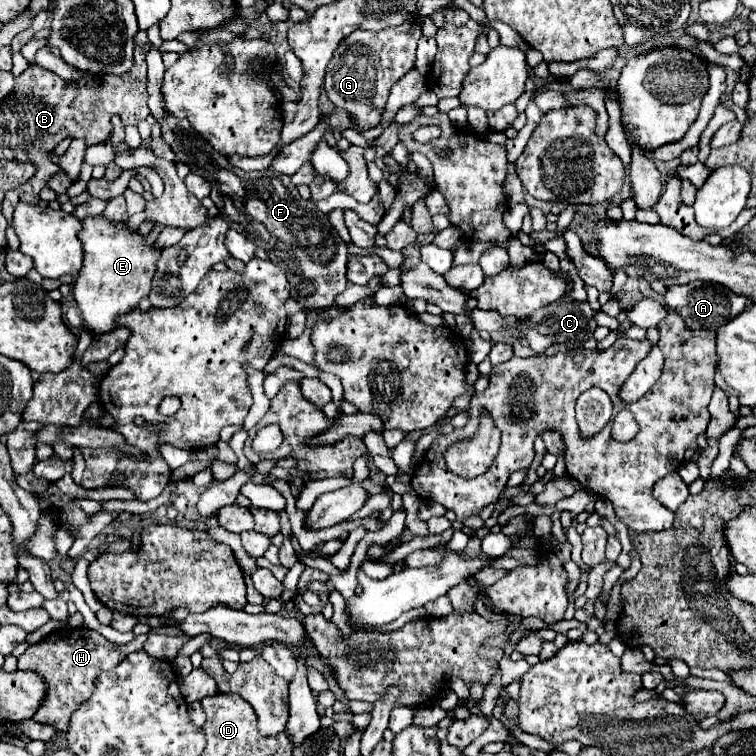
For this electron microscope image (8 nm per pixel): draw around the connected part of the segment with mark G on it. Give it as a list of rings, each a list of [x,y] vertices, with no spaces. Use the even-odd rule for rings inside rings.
[[[405,22],[397,28],[379,32],[355,30],[341,40],[333,60],[327,66],[325,92],[335,108],[349,112],[349,116],[357,120],[357,130],[371,130],[381,124],[391,86],[415,66],[415,48],[419,38],[421,26]]]

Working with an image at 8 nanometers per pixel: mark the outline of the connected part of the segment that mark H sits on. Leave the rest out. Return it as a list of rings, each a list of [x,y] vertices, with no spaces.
[[[65,626],[65,628],[49,634],[47,638],[43,638],[39,644],[29,646],[19,656],[17,668],[33,670],[33,672],[41,674],[47,682],[47,698],[41,704],[41,708],[37,710],[37,714],[33,716],[33,720],[37,720],[41,724],[53,724],[57,730],[67,732],[73,712],[81,706],[81,702],[85,702],[91,696],[97,676],[105,670],[115,668],[121,660],[125,660],[127,654],[141,650],[145,640],[147,640],[147,636],[135,636],[129,644],[119,646],[119,644],[105,640],[99,632],[93,632],[89,628]]]

